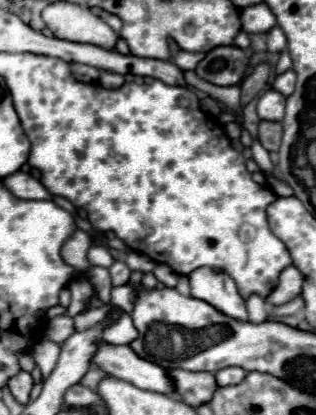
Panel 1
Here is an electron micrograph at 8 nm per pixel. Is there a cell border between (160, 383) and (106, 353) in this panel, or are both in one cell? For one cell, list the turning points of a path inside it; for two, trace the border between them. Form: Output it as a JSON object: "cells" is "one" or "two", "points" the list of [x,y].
{"cells":"one","points":[[139,369]]}

